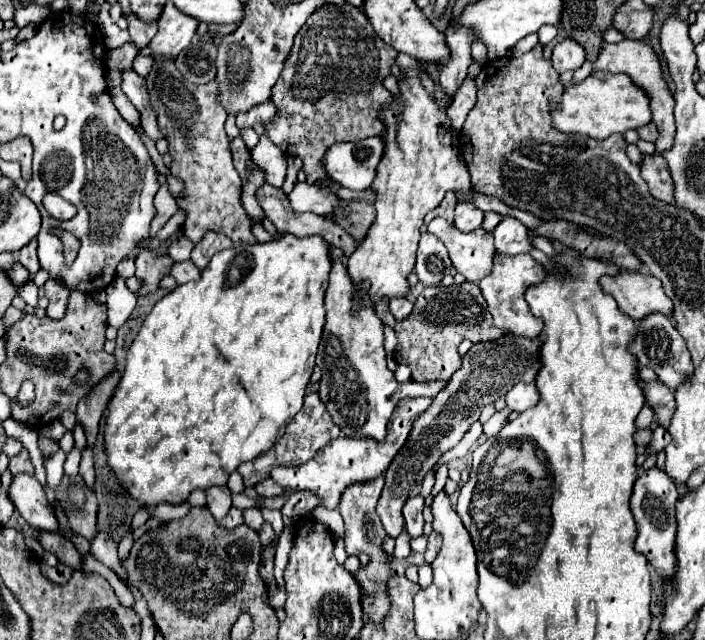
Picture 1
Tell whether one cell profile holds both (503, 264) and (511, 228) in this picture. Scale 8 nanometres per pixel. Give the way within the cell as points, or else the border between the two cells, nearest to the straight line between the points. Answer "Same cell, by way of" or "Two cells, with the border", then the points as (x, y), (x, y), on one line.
Two cells, with the border (497, 253), (513, 256), (519, 254), (530, 254), (541, 265), (543, 265), (545, 271)

